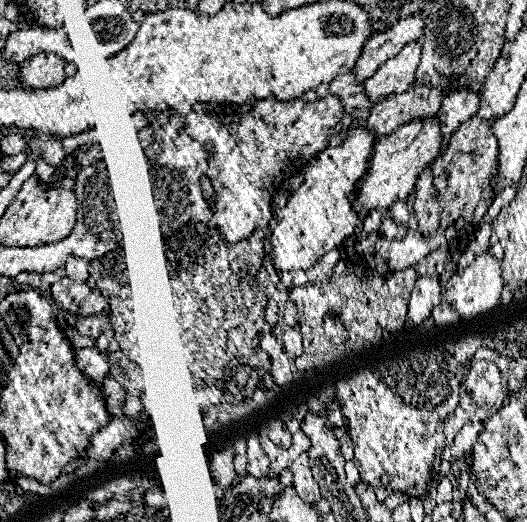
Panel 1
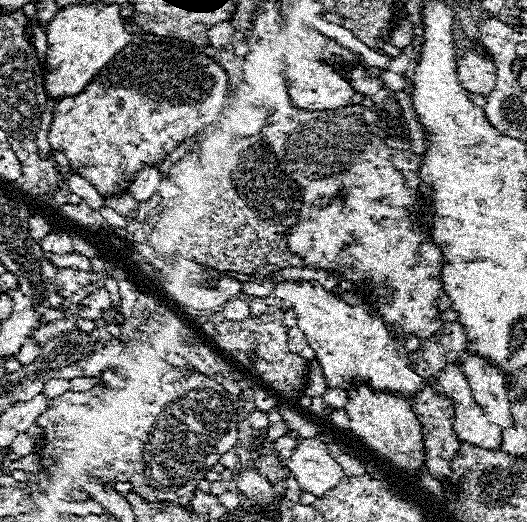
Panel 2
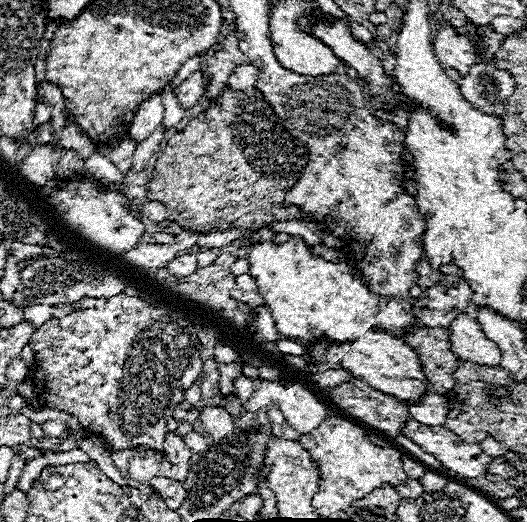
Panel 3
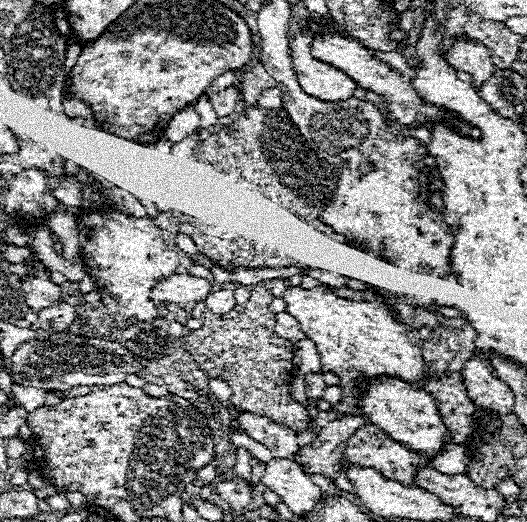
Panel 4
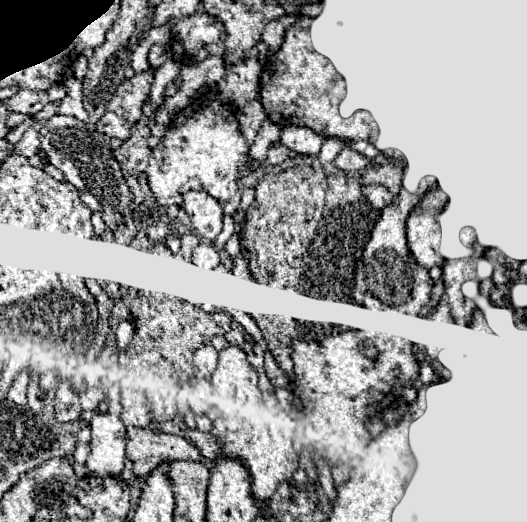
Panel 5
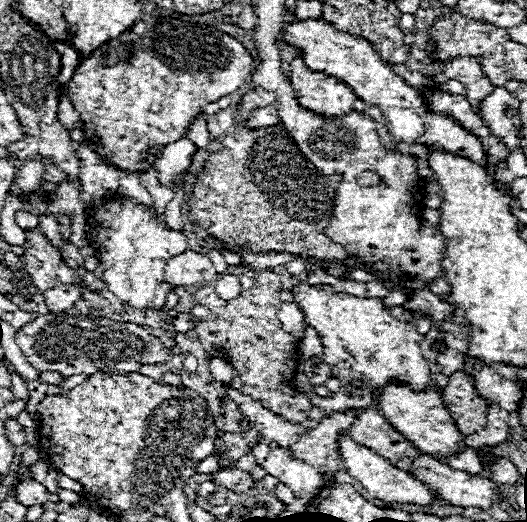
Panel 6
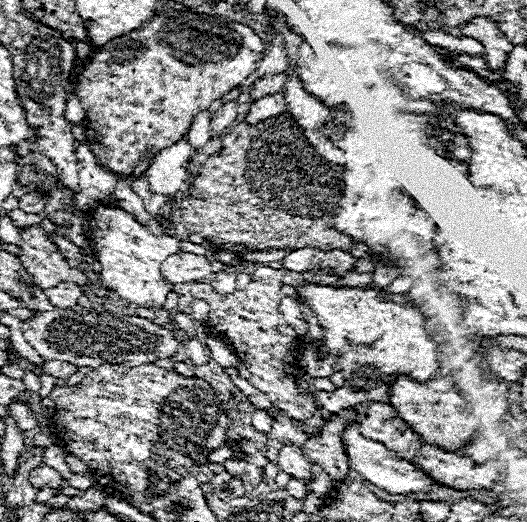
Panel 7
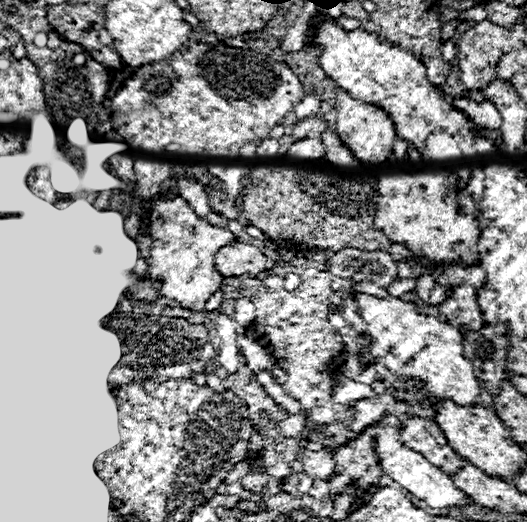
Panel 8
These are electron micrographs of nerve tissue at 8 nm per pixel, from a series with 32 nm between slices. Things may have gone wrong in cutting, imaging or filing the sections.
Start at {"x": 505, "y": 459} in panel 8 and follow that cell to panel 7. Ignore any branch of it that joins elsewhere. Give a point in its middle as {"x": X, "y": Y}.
{"x": 431, "y": 406}

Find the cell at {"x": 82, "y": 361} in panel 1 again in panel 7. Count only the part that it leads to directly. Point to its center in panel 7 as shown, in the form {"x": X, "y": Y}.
{"x": 167, "y": 173}

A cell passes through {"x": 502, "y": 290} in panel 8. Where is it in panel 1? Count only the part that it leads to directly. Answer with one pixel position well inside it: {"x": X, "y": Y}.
{"x": 180, "y": 56}

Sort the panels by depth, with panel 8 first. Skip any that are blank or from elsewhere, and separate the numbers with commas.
8, 7, 6, 5, 4, 3, 2, 1

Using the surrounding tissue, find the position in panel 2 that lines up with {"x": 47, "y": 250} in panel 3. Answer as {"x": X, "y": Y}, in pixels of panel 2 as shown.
{"x": 71, "y": 319}

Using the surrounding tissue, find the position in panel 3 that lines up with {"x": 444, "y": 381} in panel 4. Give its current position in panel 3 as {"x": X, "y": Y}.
{"x": 432, "y": 338}

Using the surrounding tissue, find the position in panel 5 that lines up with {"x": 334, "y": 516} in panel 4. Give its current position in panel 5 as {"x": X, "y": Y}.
{"x": 106, "y": 498}

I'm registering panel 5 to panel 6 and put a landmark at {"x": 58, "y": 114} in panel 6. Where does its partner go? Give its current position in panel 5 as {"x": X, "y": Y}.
{"x": 273, "y": 22}

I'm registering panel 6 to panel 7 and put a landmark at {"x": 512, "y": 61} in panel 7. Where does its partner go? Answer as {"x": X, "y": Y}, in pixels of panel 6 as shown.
{"x": 493, "y": 104}

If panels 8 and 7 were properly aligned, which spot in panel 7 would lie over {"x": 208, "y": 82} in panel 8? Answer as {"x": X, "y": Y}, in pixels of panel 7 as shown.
{"x": 174, "y": 48}

